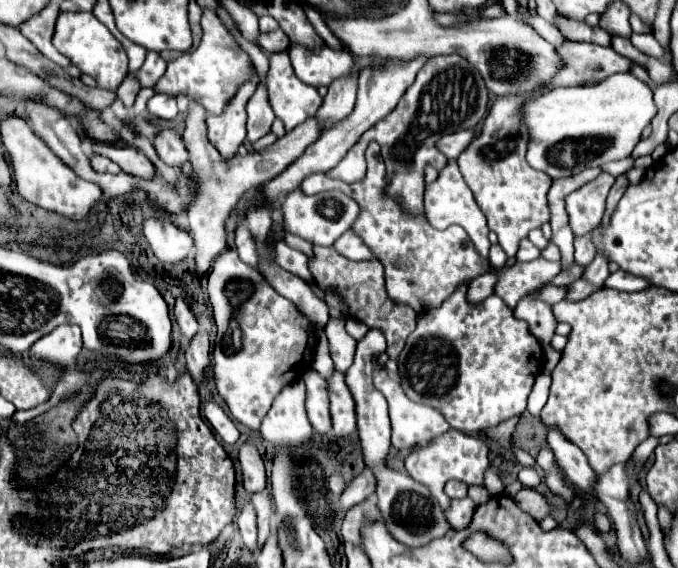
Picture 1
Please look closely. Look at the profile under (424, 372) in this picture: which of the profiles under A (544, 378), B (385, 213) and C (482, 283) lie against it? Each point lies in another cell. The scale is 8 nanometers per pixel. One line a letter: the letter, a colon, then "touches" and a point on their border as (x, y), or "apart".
A: touches (532, 388)
B: touches (443, 301)
C: touches (471, 303)

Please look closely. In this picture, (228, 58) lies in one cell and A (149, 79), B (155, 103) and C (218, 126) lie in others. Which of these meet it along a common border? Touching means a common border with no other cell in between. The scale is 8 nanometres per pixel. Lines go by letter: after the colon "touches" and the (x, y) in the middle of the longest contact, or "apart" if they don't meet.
A: touches (161, 75)
B: touches (166, 93)
C: touches (231, 97)

